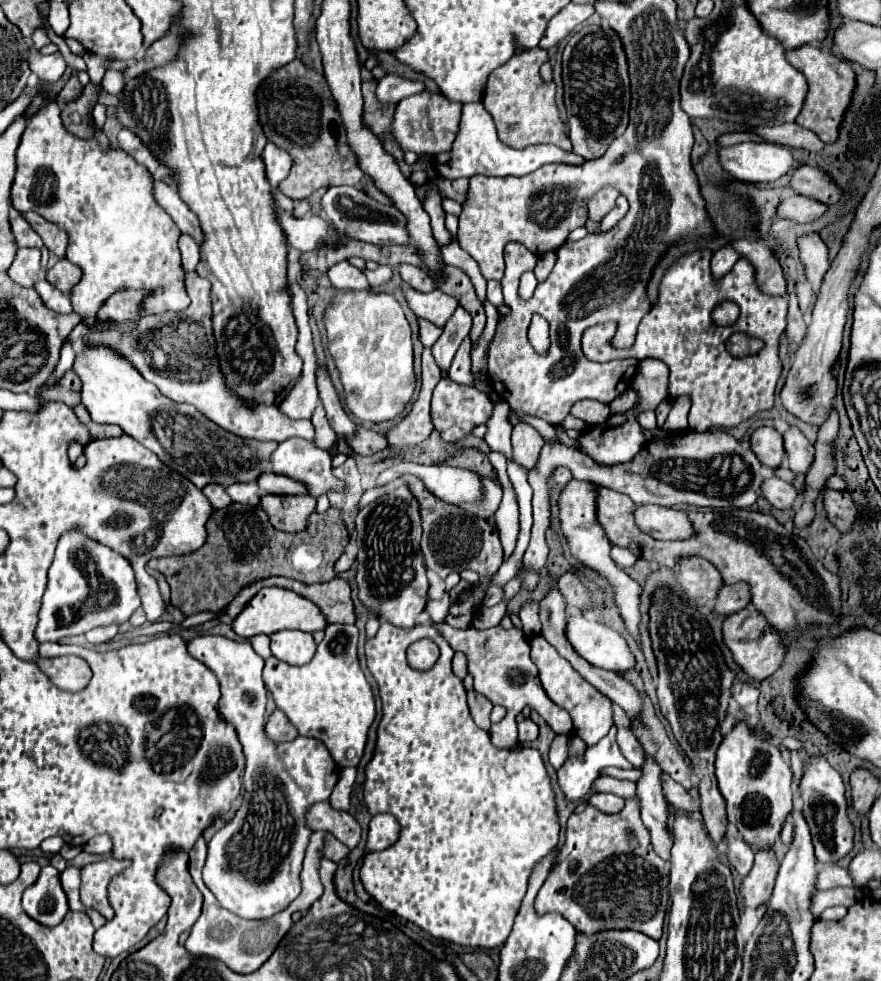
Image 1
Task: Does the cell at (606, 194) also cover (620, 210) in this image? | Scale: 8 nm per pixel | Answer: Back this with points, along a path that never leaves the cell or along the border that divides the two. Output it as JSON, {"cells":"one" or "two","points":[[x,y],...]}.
{"cells":"two","points":[[599,229],[601,223],[603,222],[603,219],[616,207],[616,200],[621,195]]}

